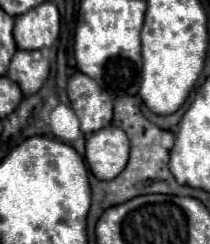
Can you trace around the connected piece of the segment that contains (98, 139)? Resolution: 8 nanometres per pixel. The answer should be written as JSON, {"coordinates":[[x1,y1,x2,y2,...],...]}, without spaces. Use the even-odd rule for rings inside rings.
{"coordinates":[[106,126,92,132,86,140,86,160,92,174,98,180,116,178,128,162,128,150,128,136,118,126]]}

